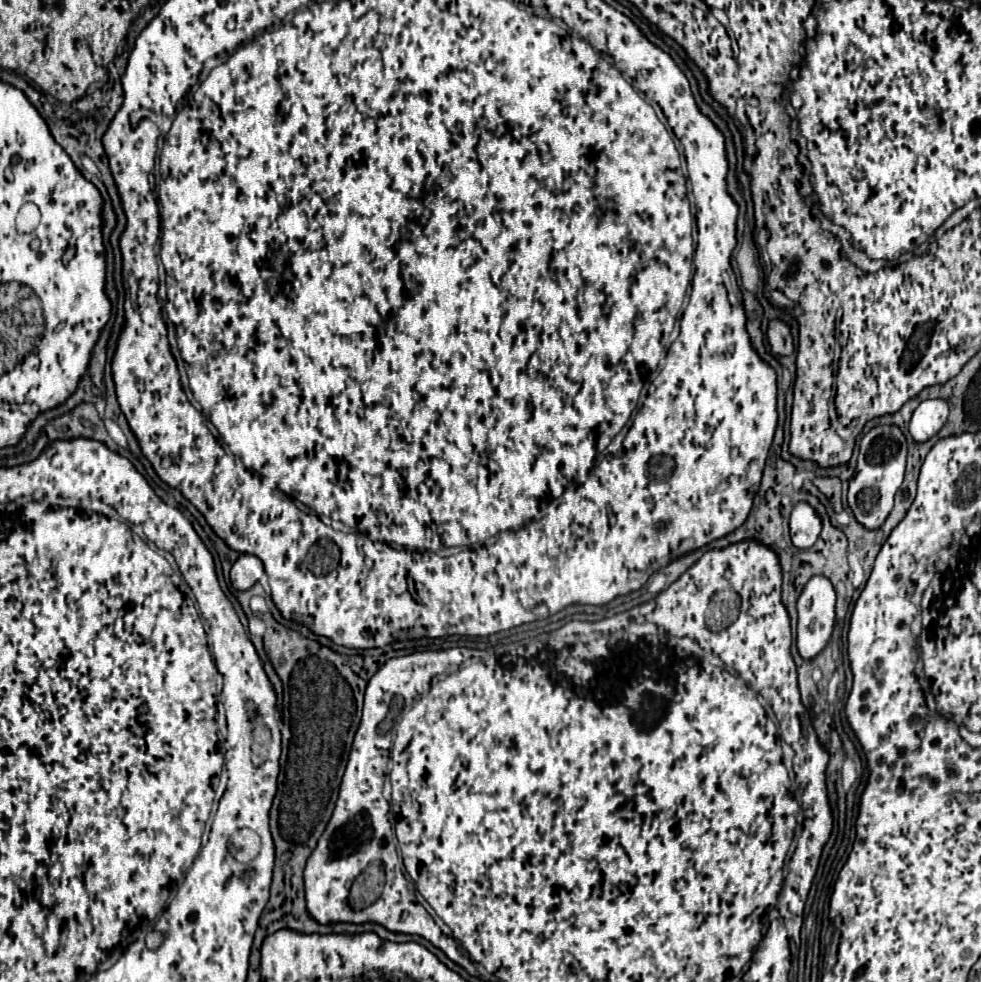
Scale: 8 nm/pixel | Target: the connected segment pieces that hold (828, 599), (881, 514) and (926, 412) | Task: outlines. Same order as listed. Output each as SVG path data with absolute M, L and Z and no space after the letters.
M815 576L797 600L797 652L803 660L813 660L829 642L835 626L835 590L825 576Z
M879 426L869 430L859 446L859 458L857 458L857 470L855 478L849 484L847 502L853 510L855 520L869 528L877 530L887 520L889 512L893 510L893 498L899 490L905 474L905 458L907 458L907 442L903 432L897 426Z
M925 400L917 406L913 412L913 418L909 422L909 434L913 442L921 444L933 438L945 424L949 414L949 406L945 400Z

